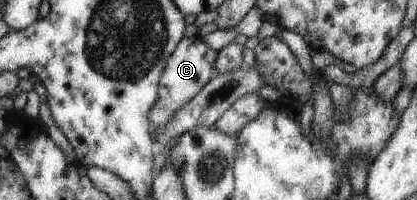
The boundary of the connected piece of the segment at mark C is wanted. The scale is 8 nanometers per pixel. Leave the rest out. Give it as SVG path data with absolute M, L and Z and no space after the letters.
M198 35L182 37L178 41L177 48L172 51L165 62L158 82L157 97L148 112L150 138L152 138L152 132L158 130L158 126L164 126L166 122L170 122L170 116L186 102L190 102L202 86L215 75L213 64L216 53L217 51L208 47Z

